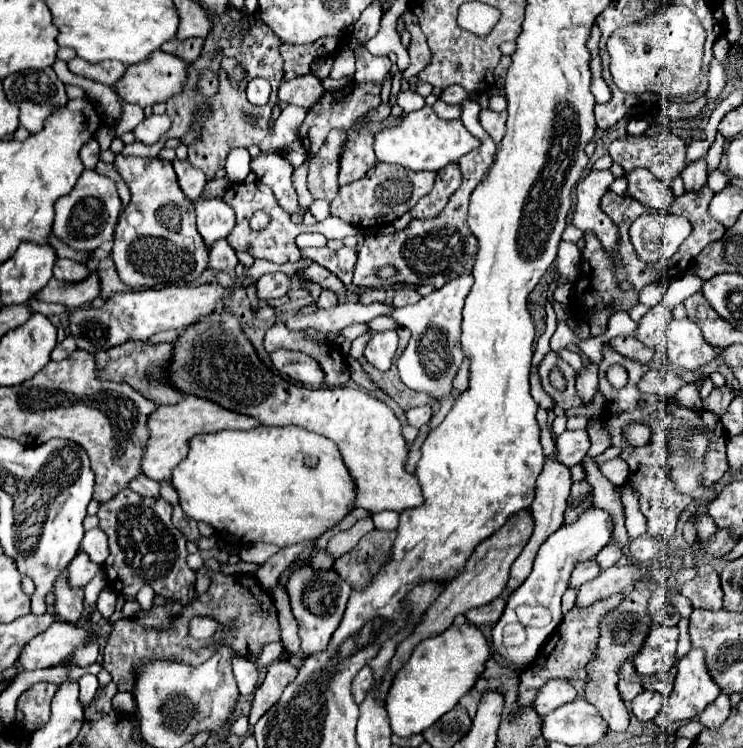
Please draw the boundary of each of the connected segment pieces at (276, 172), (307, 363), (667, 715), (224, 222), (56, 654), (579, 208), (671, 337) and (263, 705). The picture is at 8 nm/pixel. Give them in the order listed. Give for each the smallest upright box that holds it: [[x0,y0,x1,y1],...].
[[250,152,306,216],[270,350,324,388],[652,648,720,731],[196,198,234,246],[18,620,88,670],[572,170,618,252],[666,318,716,370],[250,660,298,726]]

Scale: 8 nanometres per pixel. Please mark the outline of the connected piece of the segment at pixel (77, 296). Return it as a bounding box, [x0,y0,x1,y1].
[34,272,98,308]

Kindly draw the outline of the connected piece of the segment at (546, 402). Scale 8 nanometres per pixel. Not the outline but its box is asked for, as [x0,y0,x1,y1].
[530,368,554,410]

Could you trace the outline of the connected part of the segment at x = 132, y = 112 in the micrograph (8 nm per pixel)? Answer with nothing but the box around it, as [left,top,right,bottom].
[116,104,144,136]

